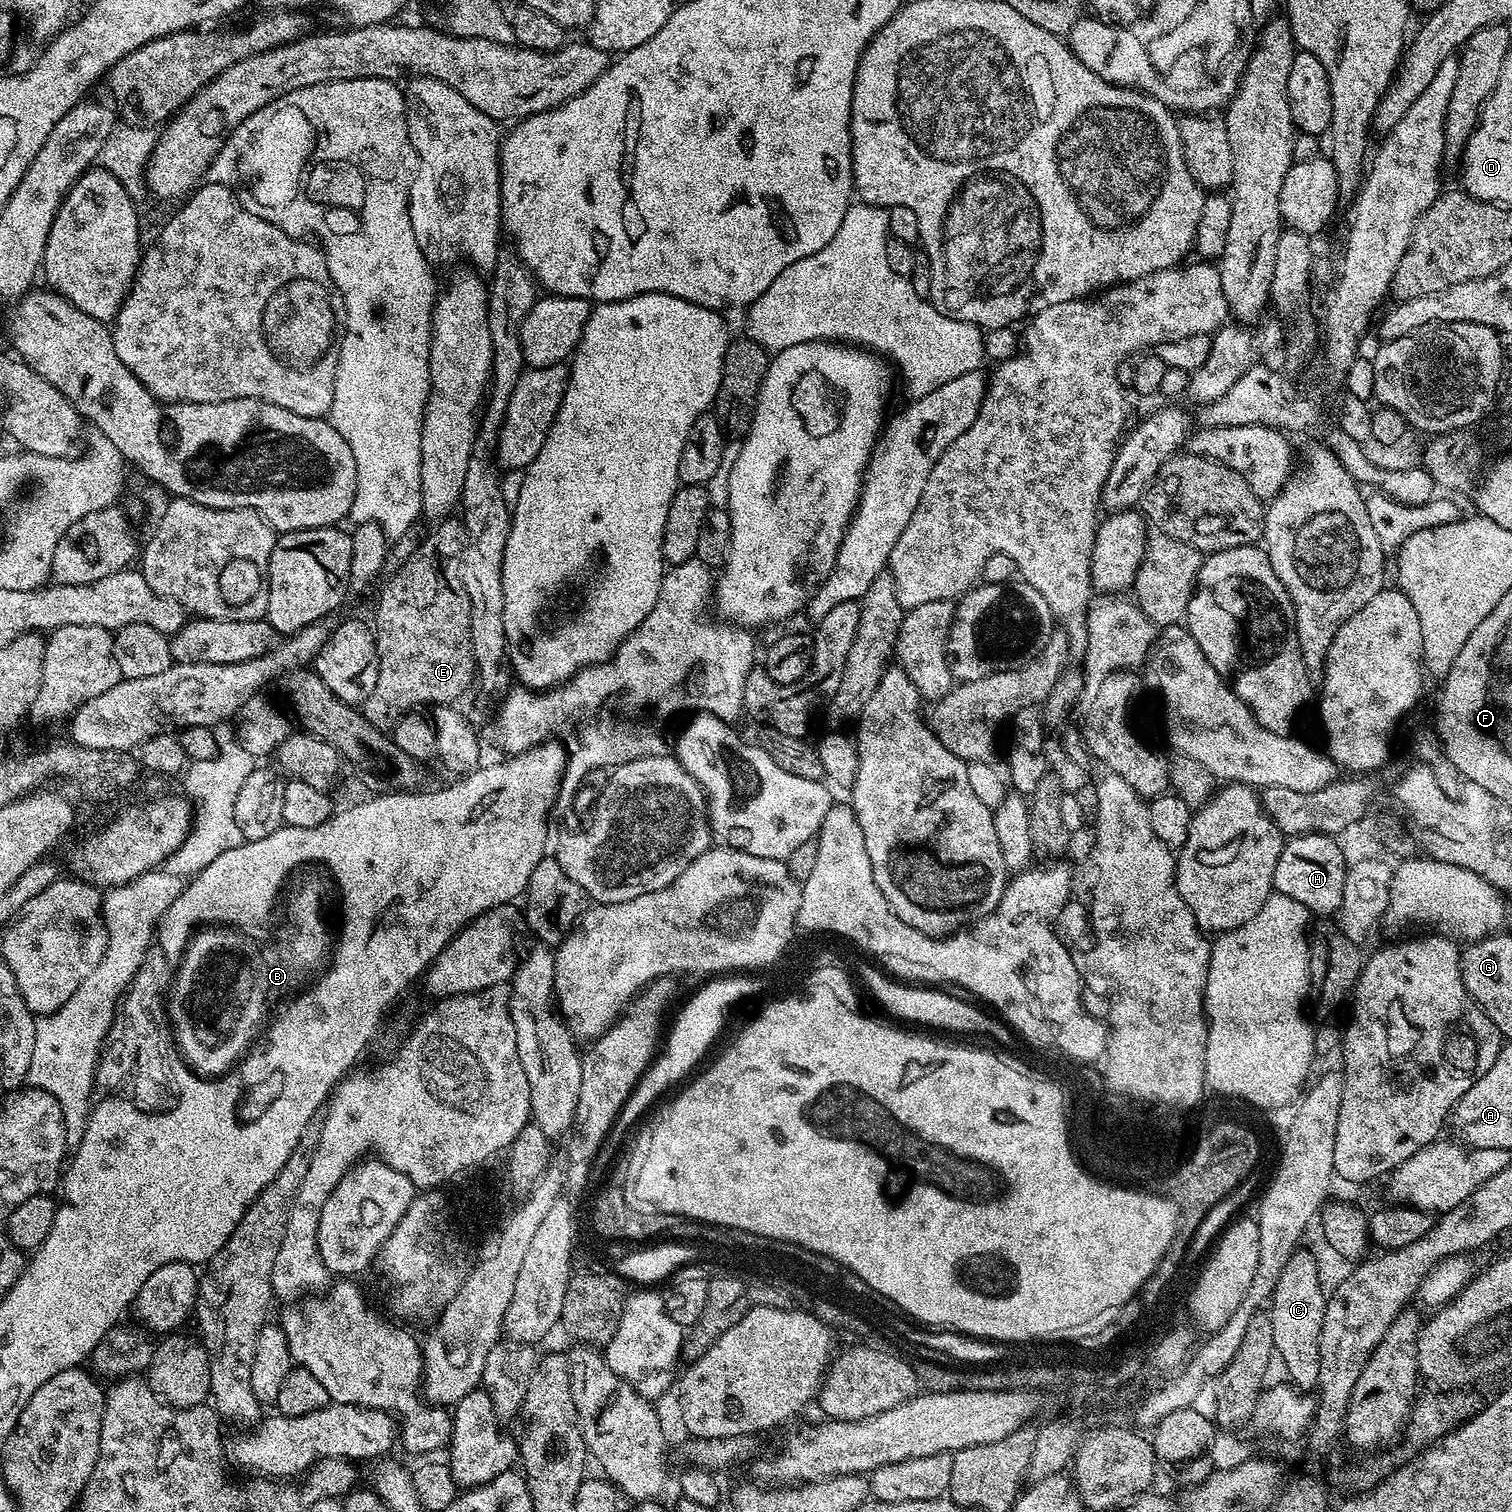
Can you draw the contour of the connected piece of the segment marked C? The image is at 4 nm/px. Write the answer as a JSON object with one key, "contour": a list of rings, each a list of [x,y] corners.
{"contour":[[[1297,1249],[1283,1267],[1268,1306],[1268,1313],[1272,1322],[1274,1349],[1291,1378],[1289,1381],[1299,1390],[1308,1392],[1318,1386],[1321,1362],[1318,1345],[1321,1342],[1322,1318],[1325,1317],[1328,1296],[1322,1288],[1315,1258],[1304,1249]]]}

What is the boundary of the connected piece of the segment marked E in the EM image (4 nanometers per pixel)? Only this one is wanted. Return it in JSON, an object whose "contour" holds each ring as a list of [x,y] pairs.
{"contour":[[[428,538],[423,541],[422,547],[419,549],[418,554],[413,554],[408,557],[407,560],[403,561],[399,565],[400,569],[397,570],[396,573],[393,574],[392,577],[388,580],[388,585],[385,586],[384,589],[380,592],[380,601],[376,604],[376,624],[374,623],[374,631],[376,633],[376,649],[378,650],[378,658],[380,661],[378,662],[378,682],[374,685],[374,691],[371,692],[370,698],[366,698],[362,705],[362,711],[364,713],[364,717],[368,719],[374,726],[378,726],[379,728],[383,728],[385,730],[391,730],[396,727],[398,721],[400,721],[407,712],[413,711],[417,706],[424,706],[420,704],[432,704],[431,706],[448,706],[453,702],[452,700],[456,700],[460,695],[463,694],[464,691],[467,690],[468,687],[473,687],[474,681],[476,680],[476,663],[474,662],[474,654],[472,653],[472,643],[470,642],[470,598],[468,597],[468,592],[464,589],[464,576],[462,575],[461,569],[458,566],[450,566],[450,568],[446,568],[448,572],[442,572],[442,564],[444,564],[444,558],[446,556],[442,556],[442,552],[440,552],[440,548],[436,546],[435,542],[432,539]]]}

